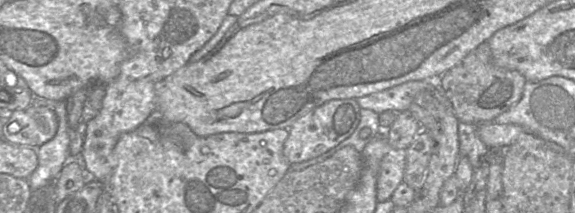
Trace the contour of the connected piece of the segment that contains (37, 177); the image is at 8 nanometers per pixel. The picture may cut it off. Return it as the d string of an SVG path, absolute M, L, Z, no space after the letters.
M66 100L55 101L54 112L58 120L58 130L51 140L36 149L38 164L27 179L31 191L56 182L63 166L68 162L73 129L67 123Z

